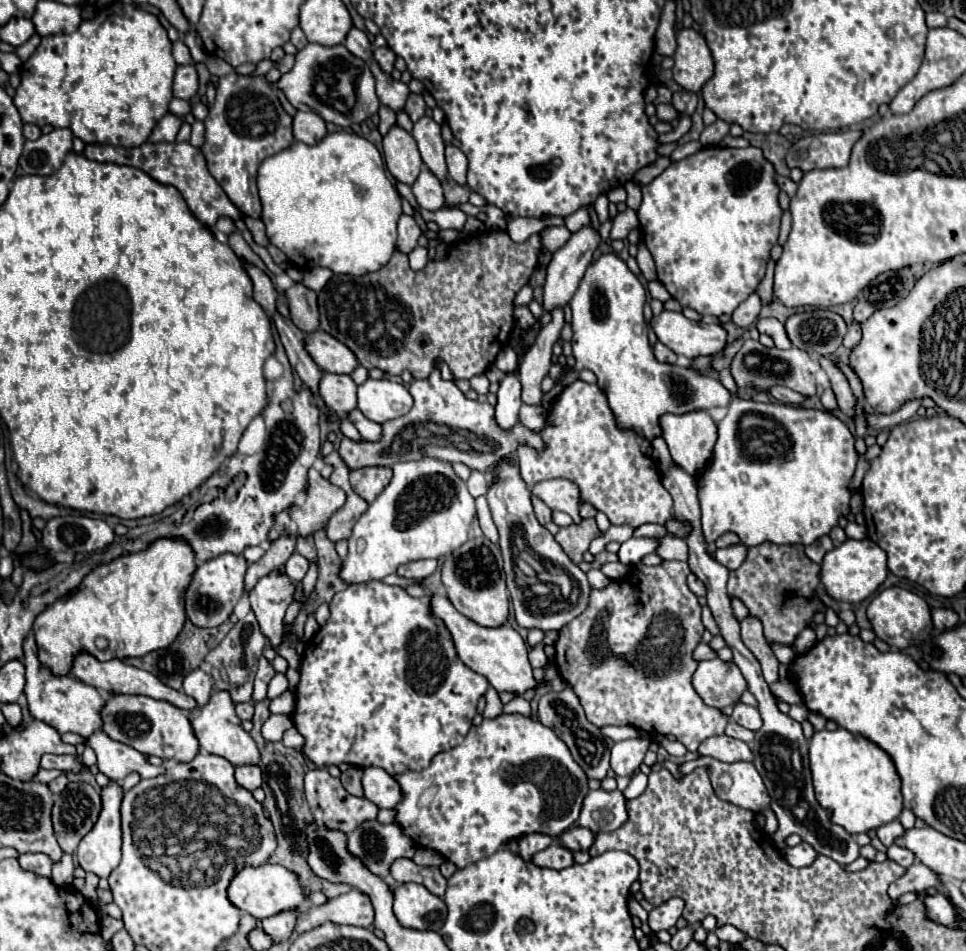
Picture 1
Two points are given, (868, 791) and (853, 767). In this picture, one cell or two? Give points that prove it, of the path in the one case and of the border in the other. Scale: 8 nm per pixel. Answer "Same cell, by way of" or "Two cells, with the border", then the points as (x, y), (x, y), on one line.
Same cell, by way of (859, 779)

